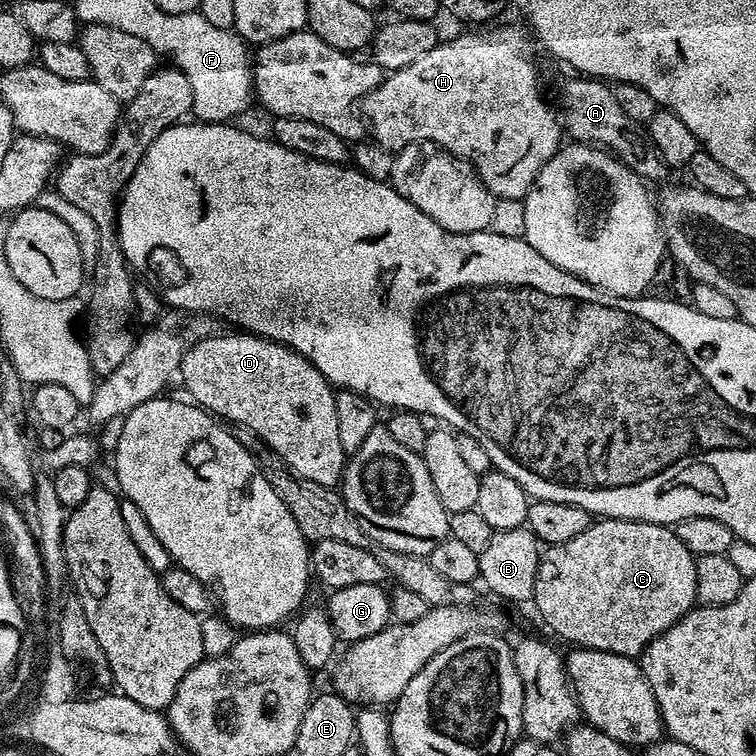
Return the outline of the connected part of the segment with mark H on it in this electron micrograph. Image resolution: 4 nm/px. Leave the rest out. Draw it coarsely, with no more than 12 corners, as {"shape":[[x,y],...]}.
{"shape":[[521,28],[468,30],[362,101],[393,154],[434,142],[497,200],[561,147]]}

